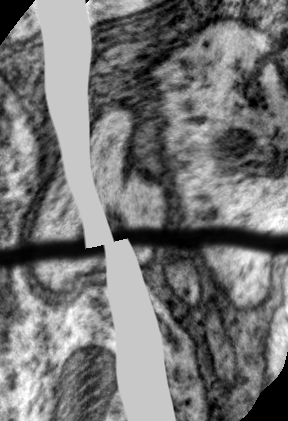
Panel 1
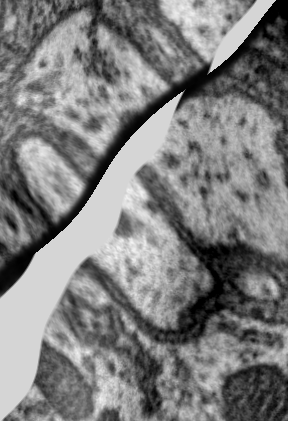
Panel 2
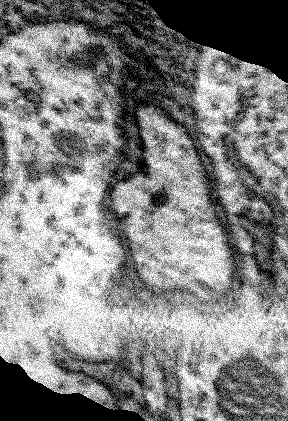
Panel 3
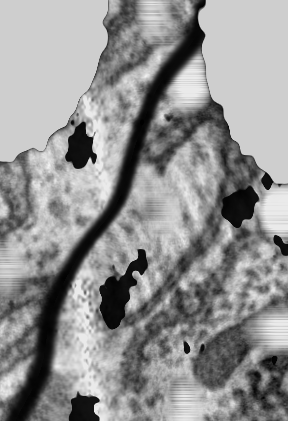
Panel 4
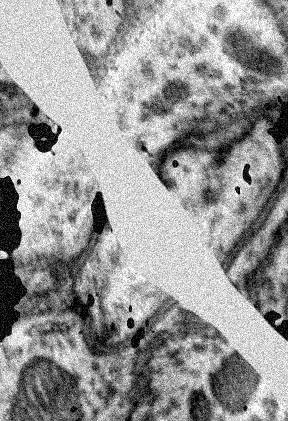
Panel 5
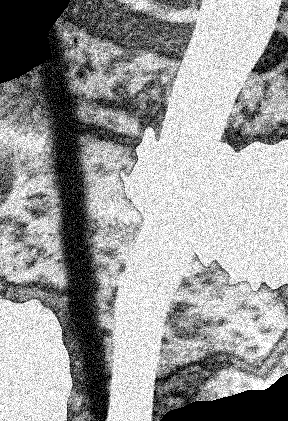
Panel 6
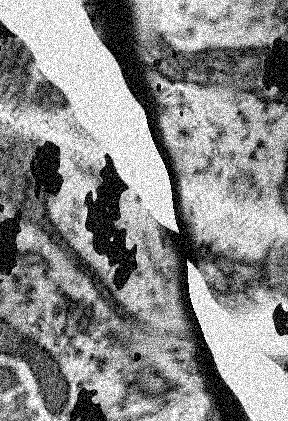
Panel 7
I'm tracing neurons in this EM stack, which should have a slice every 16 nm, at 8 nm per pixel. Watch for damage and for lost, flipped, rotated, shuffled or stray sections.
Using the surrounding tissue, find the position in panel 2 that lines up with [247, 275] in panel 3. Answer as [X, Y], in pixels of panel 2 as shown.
[150, 339]

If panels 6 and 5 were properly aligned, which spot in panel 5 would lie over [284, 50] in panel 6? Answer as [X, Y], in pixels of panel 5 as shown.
[221, 405]

